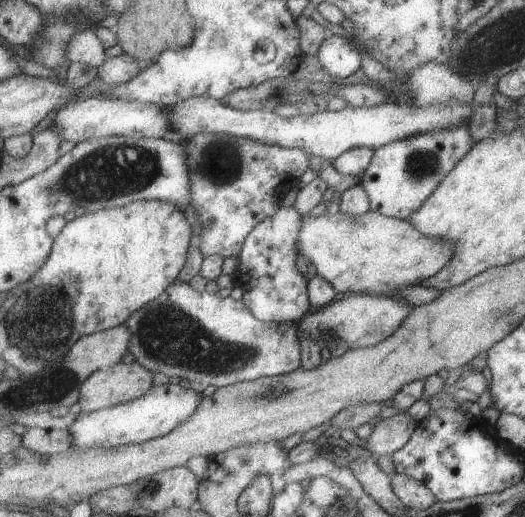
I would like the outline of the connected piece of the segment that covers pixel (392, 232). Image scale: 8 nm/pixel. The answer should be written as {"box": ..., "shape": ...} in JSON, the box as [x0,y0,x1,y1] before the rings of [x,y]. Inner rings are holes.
{"box":[296,211,453,296],"shape":[[[337,211],[333,215],[301,216],[300,230],[296,241],[297,254],[308,259],[316,270],[316,275],[326,280],[336,293],[379,293],[396,296],[400,286],[417,286],[422,280],[434,276],[453,254],[450,241],[438,237],[427,237],[414,228],[410,221],[385,217],[374,211],[352,216]]]}

